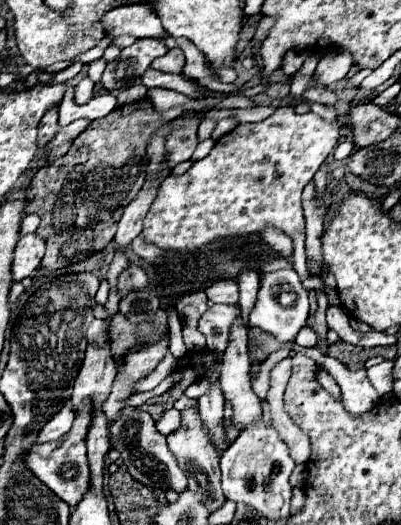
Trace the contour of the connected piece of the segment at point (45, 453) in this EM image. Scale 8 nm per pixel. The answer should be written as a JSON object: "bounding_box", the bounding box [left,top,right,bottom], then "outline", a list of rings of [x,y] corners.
{"bounding_box":[24,401,92,507],"outline":[[[84,401],[78,407],[72,429],[64,437],[56,441],[32,445],[24,457],[24,463],[32,471],[32,475],[36,475],[48,489],[52,489],[70,507],[78,505],[78,501],[82,499],[82,493],[86,493],[90,485],[90,467],[88,467],[88,457],[86,457],[86,435],[88,435],[90,423],[92,423],[92,405],[90,401]]]}

